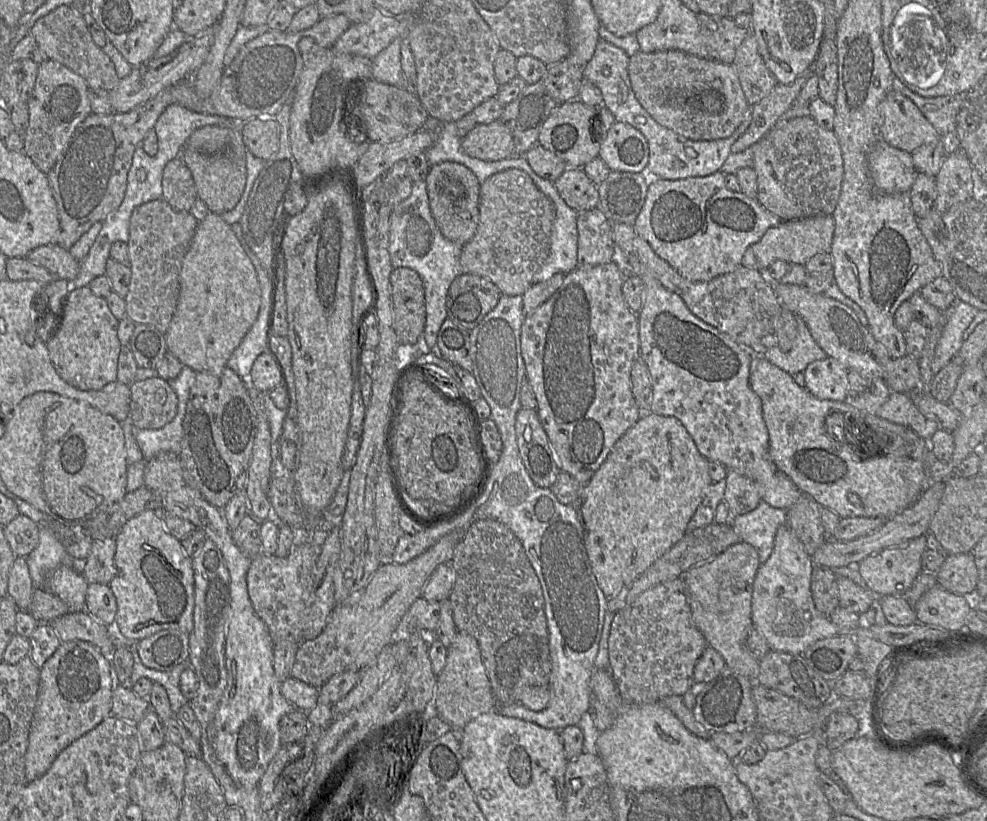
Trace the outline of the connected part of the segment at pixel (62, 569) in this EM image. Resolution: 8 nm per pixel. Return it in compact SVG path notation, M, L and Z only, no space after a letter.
M62 565L47 576L44 589L59 597L69 612L81 612L85 610L88 586L83 574Z

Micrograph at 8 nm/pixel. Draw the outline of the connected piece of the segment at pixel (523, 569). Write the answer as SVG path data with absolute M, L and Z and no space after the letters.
M478 520L469 527L455 547L450 563L455 571L455 584L449 597L453 619L458 631L473 636L479 644L496 709L497 706L518 703L520 693L526 687L548 687L552 664L544 596L539 579L520 540L499 521Z

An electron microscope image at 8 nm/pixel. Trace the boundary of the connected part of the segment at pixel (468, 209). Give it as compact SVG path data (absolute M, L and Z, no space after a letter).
M445 161L430 166L425 179L428 203L436 226L448 240L464 246L475 235L479 223L479 195L481 184L466 166Z

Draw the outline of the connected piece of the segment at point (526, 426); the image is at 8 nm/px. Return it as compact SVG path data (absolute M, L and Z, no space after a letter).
M519 409L515 433L520 458L531 480L538 487L550 488L560 469L536 410Z

